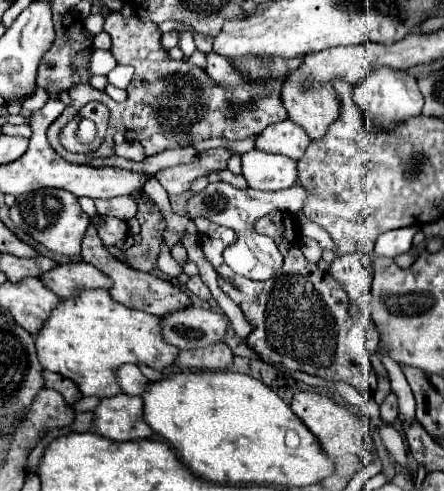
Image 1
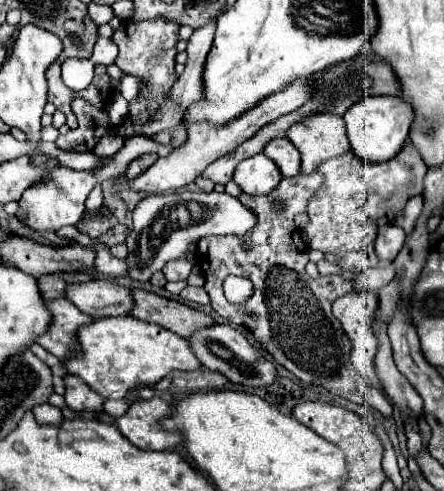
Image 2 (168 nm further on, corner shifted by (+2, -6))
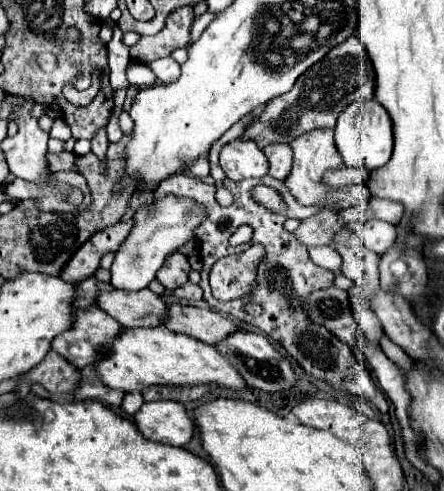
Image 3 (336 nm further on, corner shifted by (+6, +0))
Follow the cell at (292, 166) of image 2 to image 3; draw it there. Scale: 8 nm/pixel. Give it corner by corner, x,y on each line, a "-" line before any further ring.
281,143
281,145
269,145
263,151
269,159
267,175
271,175
273,179
279,179
279,181
285,181
287,173
291,171
291,157
293,157
291,147

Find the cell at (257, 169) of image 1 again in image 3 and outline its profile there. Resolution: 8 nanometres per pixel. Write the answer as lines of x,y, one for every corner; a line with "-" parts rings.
237,137
221,147
219,163
225,175
233,181
249,179
249,177
263,177
267,175
267,157
257,147
257,143
245,137

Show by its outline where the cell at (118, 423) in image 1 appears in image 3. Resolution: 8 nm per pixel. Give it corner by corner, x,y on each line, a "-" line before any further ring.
177,401
143,403
135,415
135,425
149,441
173,447
187,445
195,431
193,419

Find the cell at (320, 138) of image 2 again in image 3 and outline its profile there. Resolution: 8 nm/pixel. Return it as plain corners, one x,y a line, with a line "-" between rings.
315,129
313,133
307,133
307,137
297,137
297,141
291,143
293,149
293,169
289,173
289,177
285,179
287,189
291,191
291,195
305,207
317,205
321,209
329,209
329,211
341,211
347,207
353,207
365,199
371,197
369,189
365,183
353,183
353,185
345,185
341,189
331,189
323,183
323,175
327,171
339,169
343,167
341,155
335,149
335,141
333,141
333,129

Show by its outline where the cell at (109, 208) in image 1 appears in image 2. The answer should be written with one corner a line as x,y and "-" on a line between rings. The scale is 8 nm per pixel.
131,289
131,297
133,297
133,309
131,309
133,317
141,321
157,323
185,339
193,331
205,325
213,325
213,319
209,315
205,315
203,311
191,309
179,301
159,297
143,289

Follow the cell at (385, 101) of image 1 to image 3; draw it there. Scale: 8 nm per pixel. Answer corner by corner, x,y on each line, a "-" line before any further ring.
375,99
357,101
349,105
337,119
337,127
335,127
335,145
339,155
343,157
343,163
347,167
365,169
367,173
383,167
391,159
391,151
393,151
391,129
393,129
393,123
389,121
389,115
383,111
383,107

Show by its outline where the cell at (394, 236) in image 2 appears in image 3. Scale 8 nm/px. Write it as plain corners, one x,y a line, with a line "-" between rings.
377,219
367,223
355,223
351,227
361,235
361,239
365,241
365,247
375,251
377,255
383,255
395,243
395,237
397,237
397,229
391,223
377,221

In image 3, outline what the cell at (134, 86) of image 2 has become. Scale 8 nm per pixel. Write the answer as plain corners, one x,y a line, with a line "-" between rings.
163,57
163,59
157,59
149,65
153,69
153,73
157,75
157,79
161,83
169,83
169,81
175,81
179,77
179,63
171,57

